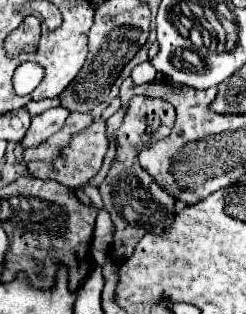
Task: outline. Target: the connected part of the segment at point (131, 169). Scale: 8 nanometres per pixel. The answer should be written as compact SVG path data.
M134 96L128 102L126 116L116 132L116 156L112 160L108 176L98 186L104 202L104 210L112 216L112 222L116 226L116 238L108 250L110 258L114 258L116 262L126 260L126 256L134 252L134 244L146 232L160 232L160 228L164 228L166 224L170 224L170 220L174 220L176 200L170 194L166 194L162 188L158 188L158 184L154 184L154 180L138 166L138 158L136 158L142 148L148 148L150 144L166 136L174 128L174 120L176 120L174 108L166 100Z

